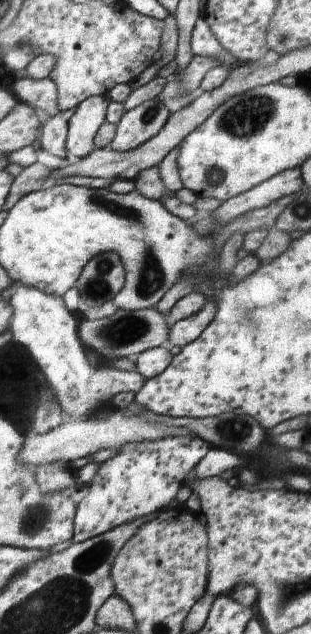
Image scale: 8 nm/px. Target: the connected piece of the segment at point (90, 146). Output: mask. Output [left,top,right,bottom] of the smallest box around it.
[64,96,109,158]

